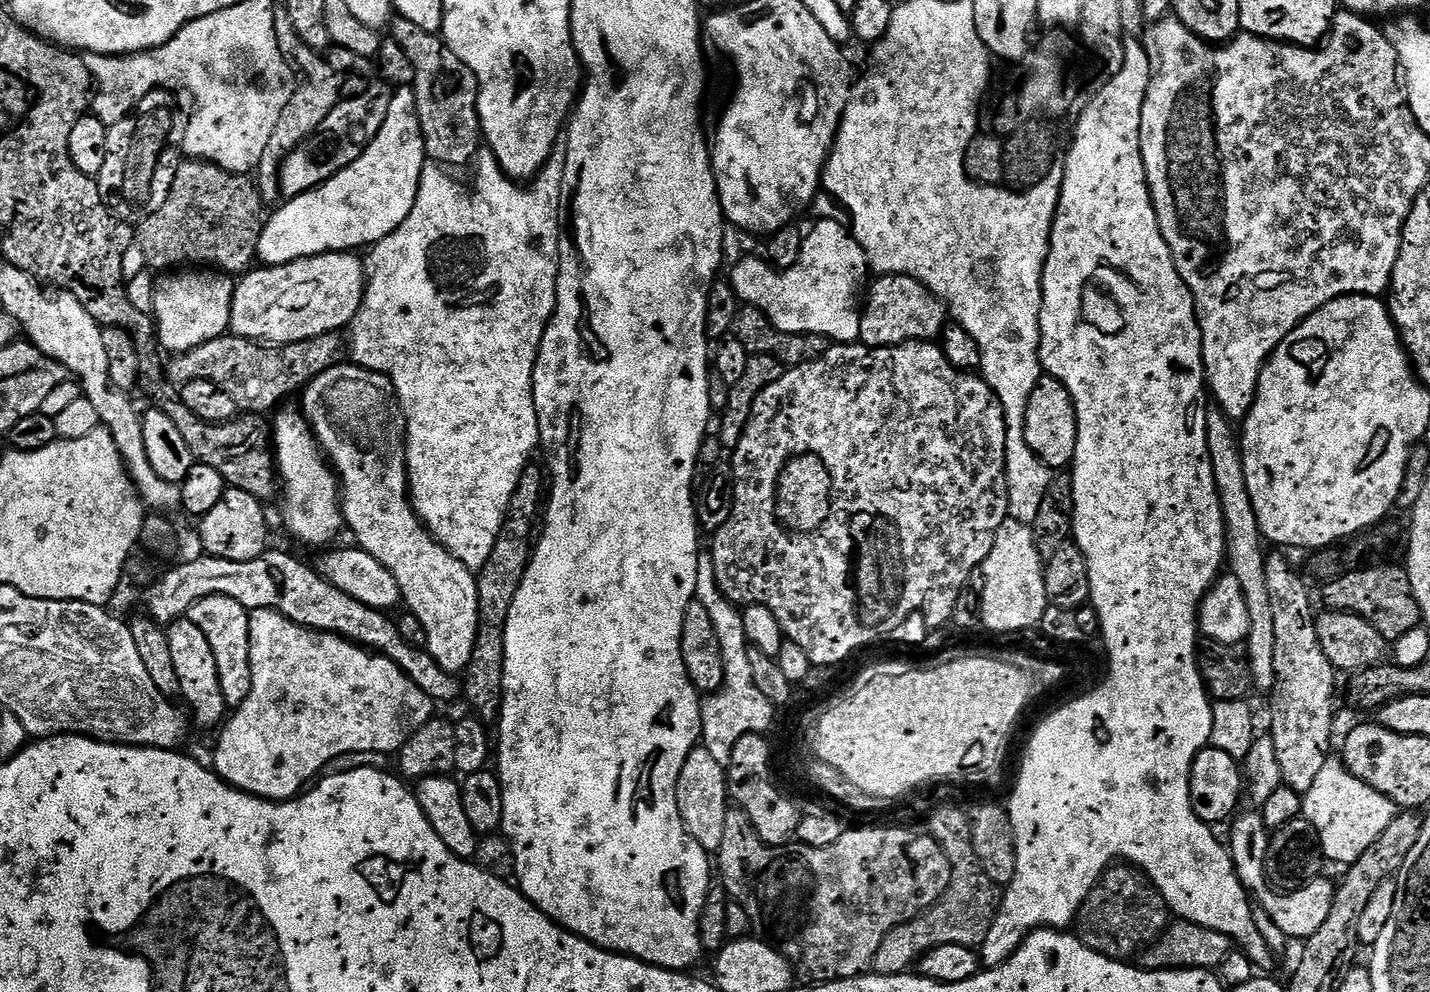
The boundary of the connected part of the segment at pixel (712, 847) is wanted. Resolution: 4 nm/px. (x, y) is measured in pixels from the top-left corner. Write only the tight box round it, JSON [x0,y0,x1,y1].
[676,746,730,854]

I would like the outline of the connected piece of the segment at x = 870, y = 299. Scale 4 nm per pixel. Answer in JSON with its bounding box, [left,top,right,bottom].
[859,275,950,348]

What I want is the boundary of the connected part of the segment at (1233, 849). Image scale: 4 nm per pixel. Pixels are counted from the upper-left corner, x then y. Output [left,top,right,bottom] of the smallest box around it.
[1226,811,1336,941]

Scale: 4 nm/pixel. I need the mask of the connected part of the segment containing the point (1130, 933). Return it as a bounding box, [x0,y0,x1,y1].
[1074,862,1170,961]

